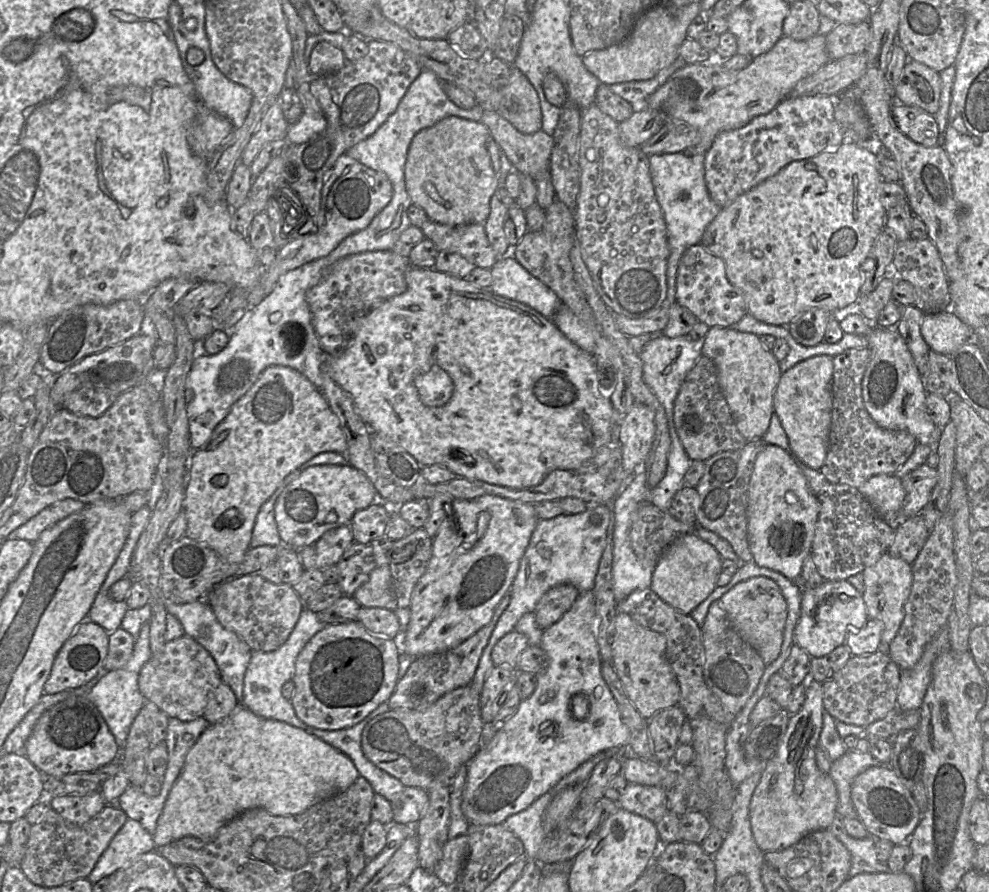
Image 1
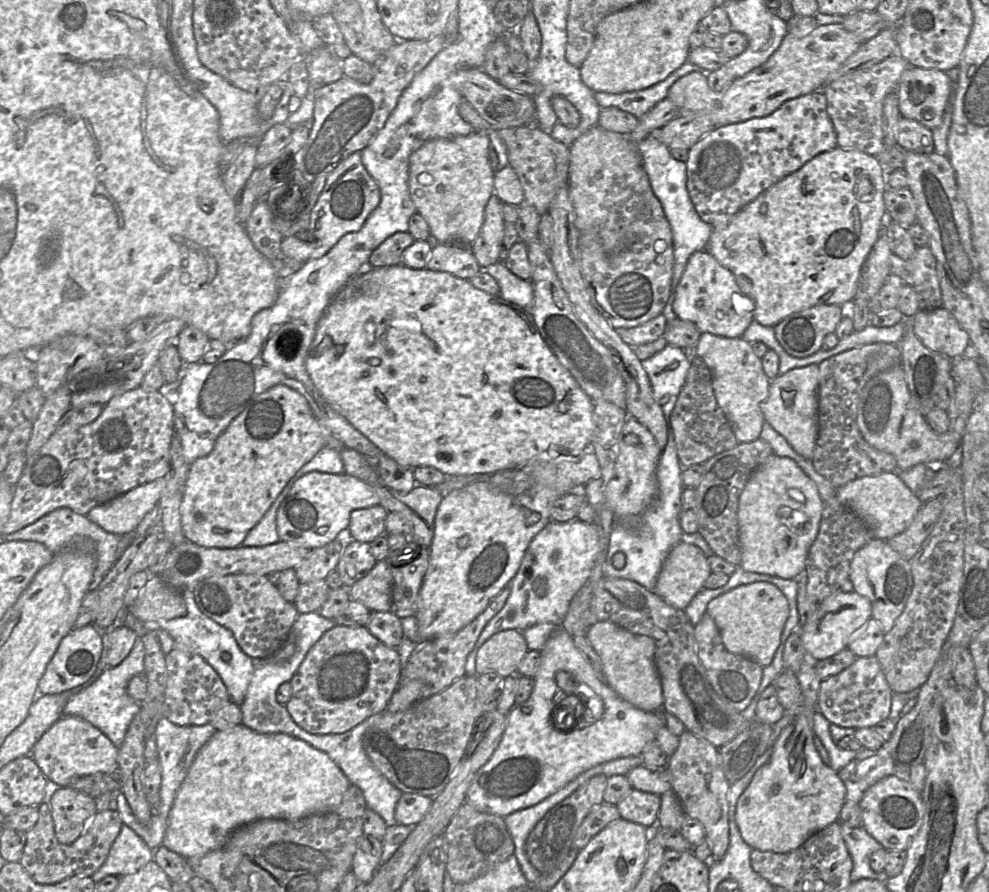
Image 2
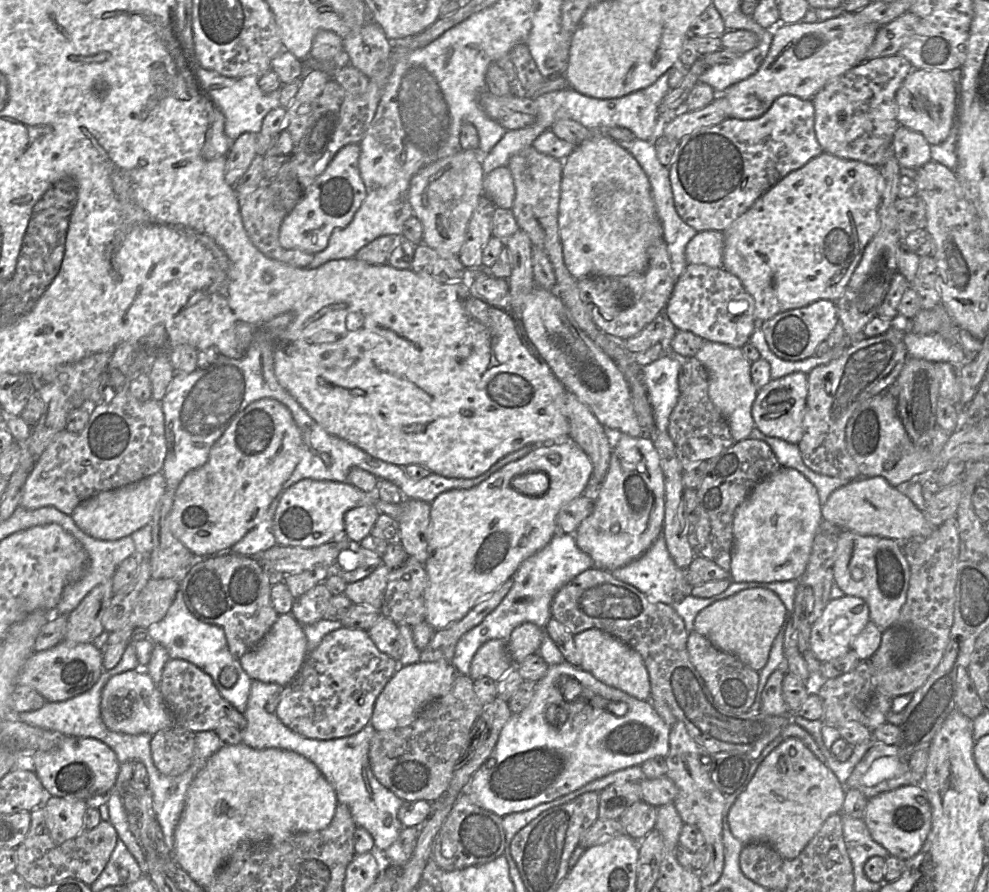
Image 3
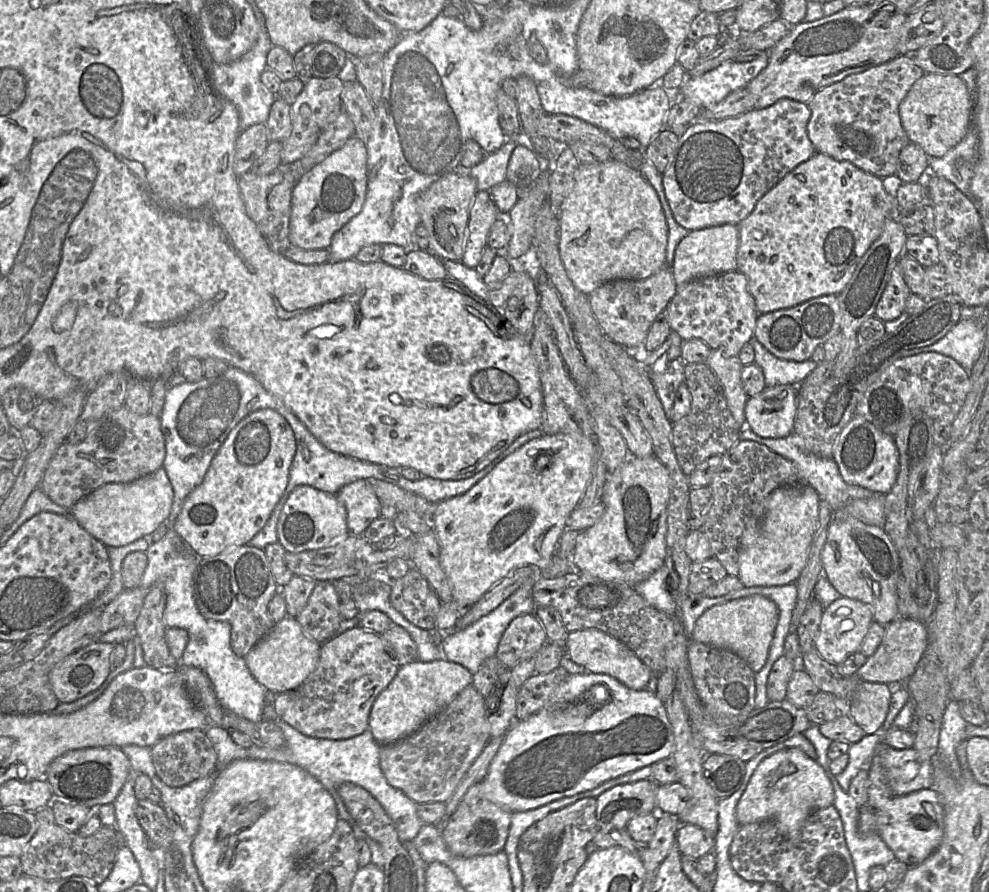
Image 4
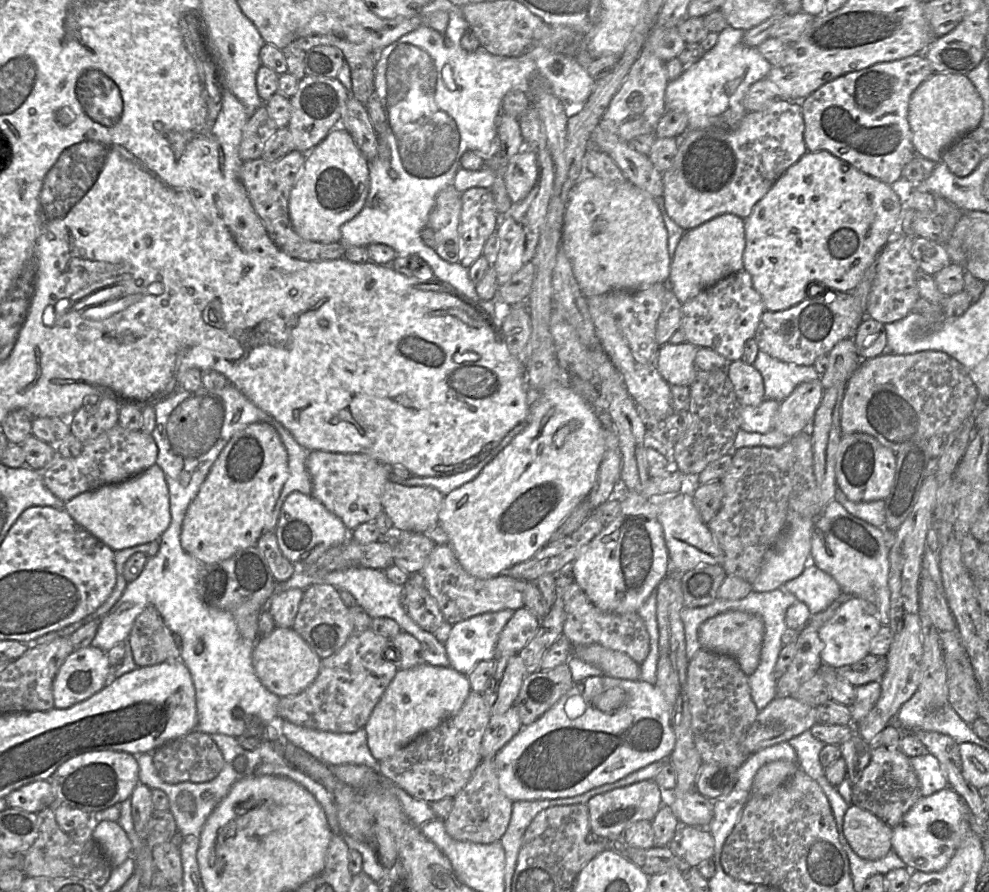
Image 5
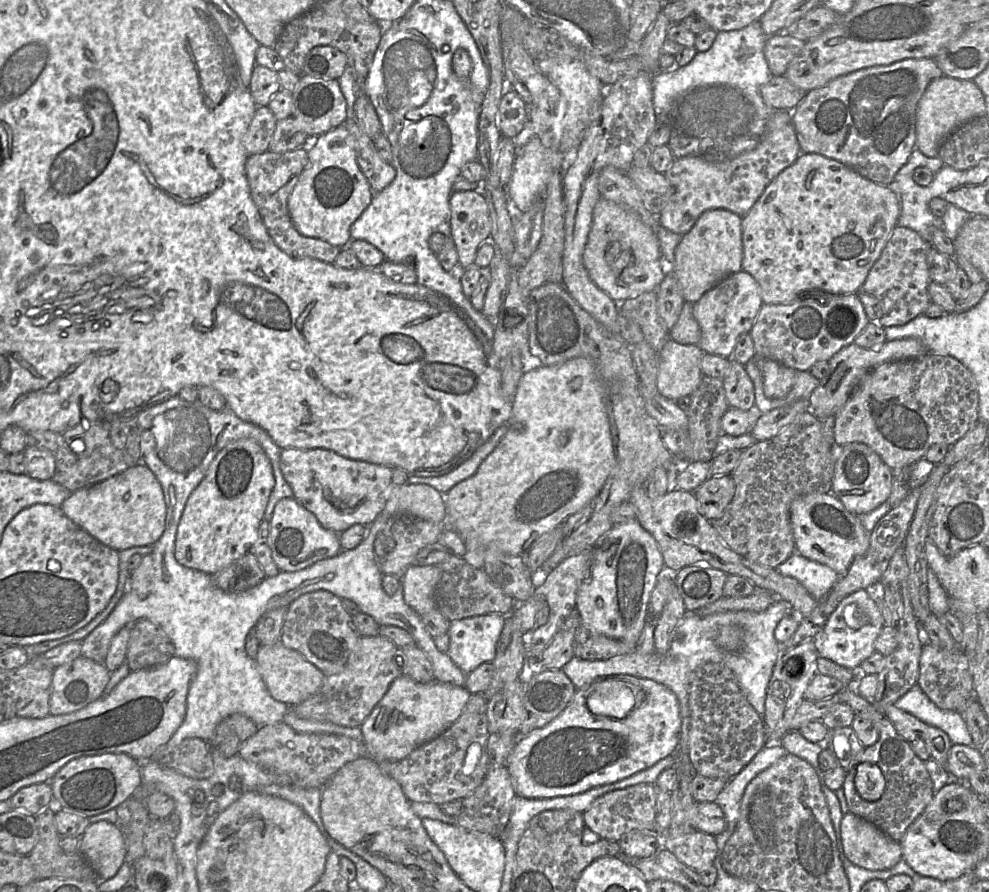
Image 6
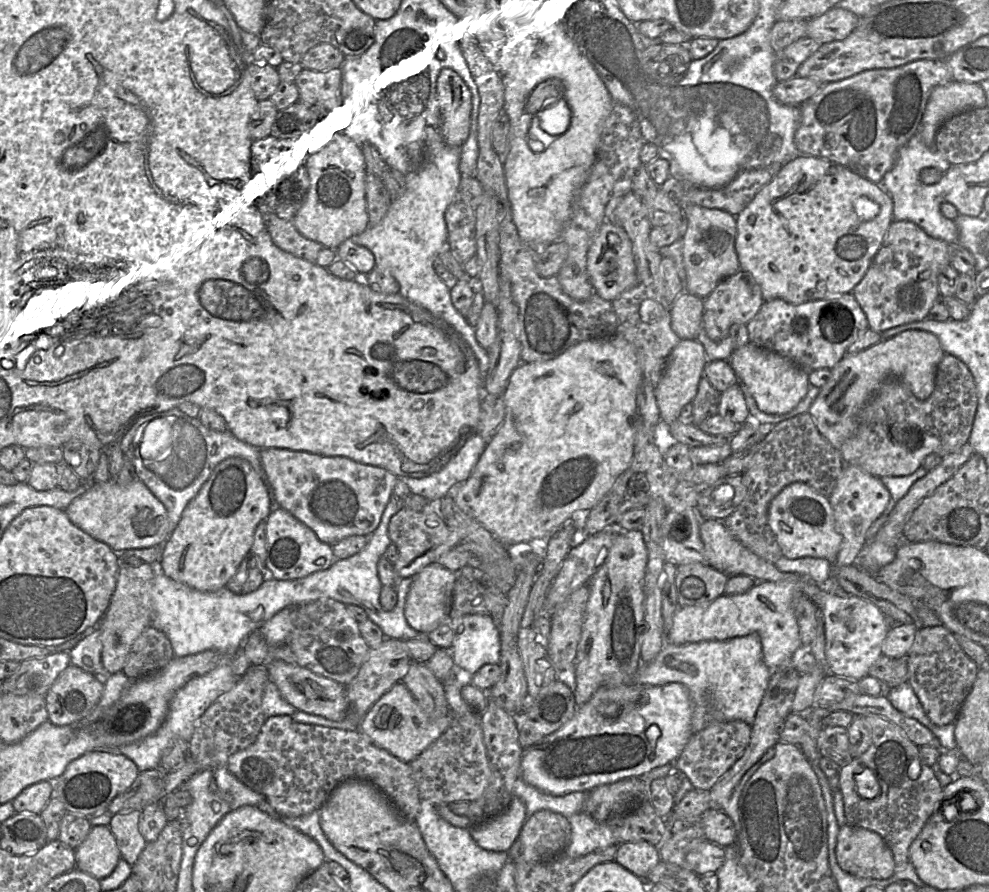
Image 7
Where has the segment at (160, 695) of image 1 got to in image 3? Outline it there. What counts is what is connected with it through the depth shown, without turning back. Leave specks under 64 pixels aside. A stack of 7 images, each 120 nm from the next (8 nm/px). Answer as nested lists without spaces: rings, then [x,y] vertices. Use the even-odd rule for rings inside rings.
[[[169,659],[164,666],[160,692],[173,716],[175,725],[192,732],[215,731],[218,727],[234,726],[243,730],[246,719],[219,693],[209,674],[183,659]]]

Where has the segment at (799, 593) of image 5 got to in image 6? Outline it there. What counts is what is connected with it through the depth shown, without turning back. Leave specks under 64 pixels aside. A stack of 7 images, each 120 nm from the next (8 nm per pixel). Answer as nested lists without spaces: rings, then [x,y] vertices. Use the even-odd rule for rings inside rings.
[[[796,552],[781,563],[776,571],[797,580],[817,601],[823,599],[840,578],[830,567],[808,560]]]

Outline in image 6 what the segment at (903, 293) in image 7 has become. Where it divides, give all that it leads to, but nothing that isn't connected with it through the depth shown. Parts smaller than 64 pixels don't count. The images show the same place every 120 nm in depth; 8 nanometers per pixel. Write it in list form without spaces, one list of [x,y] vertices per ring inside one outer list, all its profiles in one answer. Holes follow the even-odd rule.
[[[899,225],[894,226],[880,256],[856,293],[870,322],[882,328],[900,326],[924,314],[928,305],[931,303],[928,295],[928,285],[931,279],[926,260],[930,247],[931,244],[914,230]]]

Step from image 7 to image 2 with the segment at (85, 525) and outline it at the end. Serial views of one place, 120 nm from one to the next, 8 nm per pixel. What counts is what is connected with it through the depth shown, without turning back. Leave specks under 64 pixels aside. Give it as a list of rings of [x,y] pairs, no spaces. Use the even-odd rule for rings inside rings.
[[[156,479],[95,506],[86,516],[106,532],[134,534],[145,515],[159,503],[163,489],[164,479]]]

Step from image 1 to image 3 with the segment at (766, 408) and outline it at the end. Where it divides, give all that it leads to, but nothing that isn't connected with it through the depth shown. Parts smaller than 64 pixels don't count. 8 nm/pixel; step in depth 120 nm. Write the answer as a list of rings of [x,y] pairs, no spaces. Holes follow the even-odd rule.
[[[710,341],[704,342],[695,357],[707,370],[709,398],[726,419],[733,440],[739,442],[749,438],[755,428],[751,409],[758,393],[750,374],[752,363],[743,355],[741,348]]]

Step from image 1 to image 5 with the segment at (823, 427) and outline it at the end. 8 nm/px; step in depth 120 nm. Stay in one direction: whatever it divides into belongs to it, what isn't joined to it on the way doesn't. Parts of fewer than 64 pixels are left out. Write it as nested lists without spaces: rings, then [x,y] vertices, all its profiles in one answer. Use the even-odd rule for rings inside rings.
[[[764,399],[758,406],[743,406],[739,417],[739,429],[766,434],[773,428],[773,420],[779,402]]]

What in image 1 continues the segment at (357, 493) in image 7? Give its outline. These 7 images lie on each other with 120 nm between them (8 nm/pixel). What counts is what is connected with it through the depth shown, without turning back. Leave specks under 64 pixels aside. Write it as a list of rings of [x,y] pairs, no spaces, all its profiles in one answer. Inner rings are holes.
[[[377,500],[365,509],[357,511],[349,523],[353,539],[361,544],[370,544],[386,534],[391,508]]]

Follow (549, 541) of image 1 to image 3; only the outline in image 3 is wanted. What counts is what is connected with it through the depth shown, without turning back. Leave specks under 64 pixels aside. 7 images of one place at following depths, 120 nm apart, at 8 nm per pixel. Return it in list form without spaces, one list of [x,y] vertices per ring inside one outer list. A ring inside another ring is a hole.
[[[558,532],[544,548],[521,563],[512,577],[511,589],[499,605],[459,639],[451,661],[457,674],[469,674],[471,661],[485,642],[492,639],[507,641],[512,631],[526,622],[544,628],[552,618],[551,603],[557,591],[592,567],[592,559],[577,546],[574,535]]]

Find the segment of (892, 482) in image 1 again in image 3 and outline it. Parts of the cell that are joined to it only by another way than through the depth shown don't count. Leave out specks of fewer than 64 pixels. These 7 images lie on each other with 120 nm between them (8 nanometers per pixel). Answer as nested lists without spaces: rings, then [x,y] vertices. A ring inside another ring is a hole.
[[[880,476],[859,478],[835,490],[821,508],[822,519],[862,536],[877,536],[898,542],[927,539],[936,529],[913,502]]]

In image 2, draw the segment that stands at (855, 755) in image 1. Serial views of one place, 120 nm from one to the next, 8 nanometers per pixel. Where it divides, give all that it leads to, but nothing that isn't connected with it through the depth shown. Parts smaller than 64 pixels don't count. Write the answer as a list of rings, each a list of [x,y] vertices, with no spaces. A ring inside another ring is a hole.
[[[885,743],[879,750],[863,748],[838,773],[846,788],[846,801],[859,803],[865,791],[879,780],[896,775],[896,768]]]

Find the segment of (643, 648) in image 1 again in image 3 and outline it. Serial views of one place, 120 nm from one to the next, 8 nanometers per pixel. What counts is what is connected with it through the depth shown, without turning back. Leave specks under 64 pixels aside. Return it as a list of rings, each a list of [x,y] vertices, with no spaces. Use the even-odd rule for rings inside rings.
[[[596,628],[574,635],[574,644],[581,656],[581,669],[591,673],[601,682],[620,689],[639,700],[649,700],[651,686],[642,656],[619,639]]]

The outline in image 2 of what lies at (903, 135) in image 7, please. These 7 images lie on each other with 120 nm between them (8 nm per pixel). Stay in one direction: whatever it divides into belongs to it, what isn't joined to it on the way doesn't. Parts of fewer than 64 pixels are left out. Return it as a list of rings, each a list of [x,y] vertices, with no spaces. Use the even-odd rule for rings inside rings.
[[[895,53],[870,68],[855,71],[825,84],[826,110],[837,136],[837,146],[875,156],[883,148],[882,111],[885,97],[895,92],[903,72],[910,66]]]

